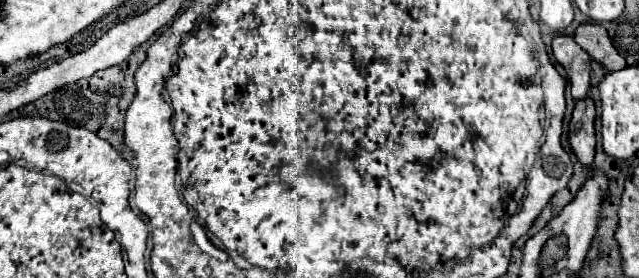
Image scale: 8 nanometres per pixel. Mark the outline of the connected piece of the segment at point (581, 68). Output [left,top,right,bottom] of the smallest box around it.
[553,34,591,100]

